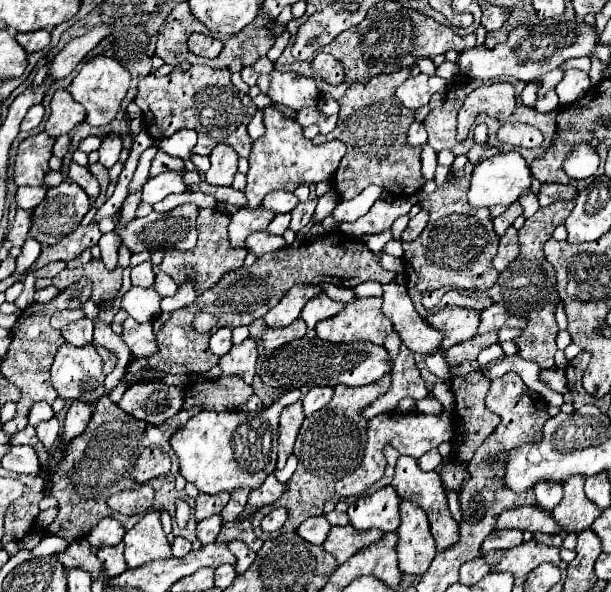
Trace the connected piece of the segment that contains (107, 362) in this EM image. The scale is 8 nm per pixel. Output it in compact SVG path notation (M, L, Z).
M96 345L96 351L98 351L100 357L104 359L104 373L106 373L106 375L112 373L114 367L116 367L116 357L114 357L108 349L104 349L104 347L100 347L100 345Z

